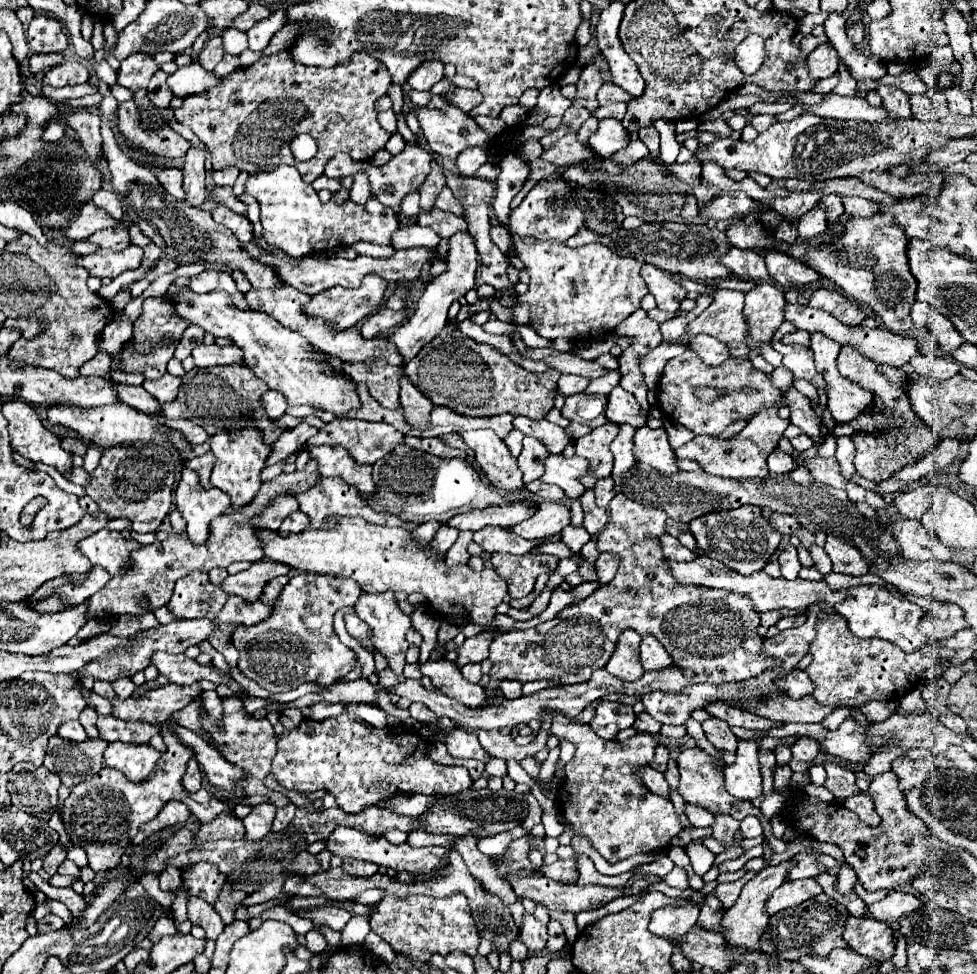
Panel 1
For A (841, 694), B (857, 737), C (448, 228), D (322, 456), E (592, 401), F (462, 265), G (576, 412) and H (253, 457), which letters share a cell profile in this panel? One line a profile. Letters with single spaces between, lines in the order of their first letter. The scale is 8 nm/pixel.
A
B
C
D
E G
F
H

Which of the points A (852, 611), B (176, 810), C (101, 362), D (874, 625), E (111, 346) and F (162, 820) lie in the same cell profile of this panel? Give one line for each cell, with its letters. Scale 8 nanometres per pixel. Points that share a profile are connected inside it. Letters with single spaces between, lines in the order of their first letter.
A D
B F
C
E

